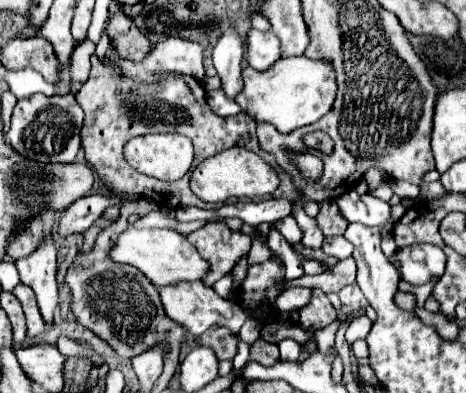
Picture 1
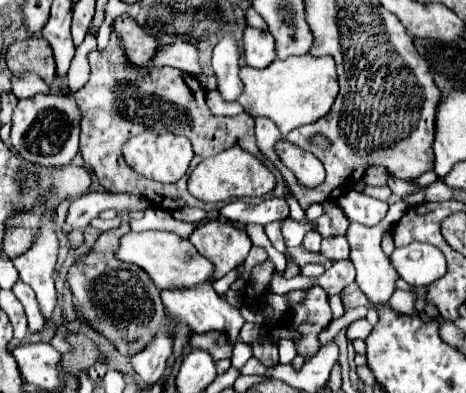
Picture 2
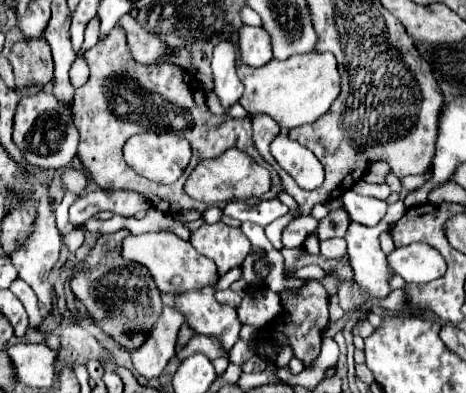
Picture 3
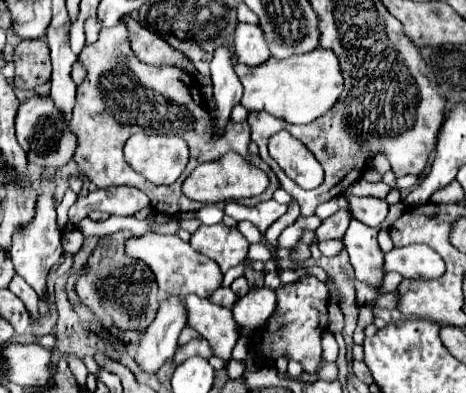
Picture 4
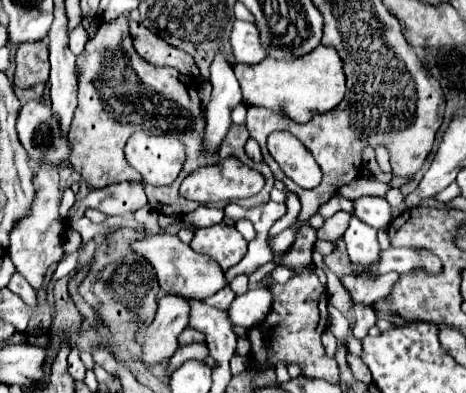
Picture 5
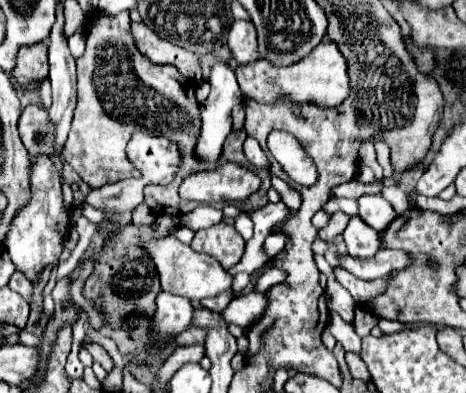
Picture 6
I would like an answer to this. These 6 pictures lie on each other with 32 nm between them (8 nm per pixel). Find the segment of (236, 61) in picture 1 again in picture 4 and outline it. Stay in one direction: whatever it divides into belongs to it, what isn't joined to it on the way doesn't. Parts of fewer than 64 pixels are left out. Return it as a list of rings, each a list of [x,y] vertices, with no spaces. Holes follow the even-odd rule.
[[[220,46],[214,50],[214,58],[210,64],[212,82],[214,82],[214,102],[216,110],[212,110],[214,128],[222,130],[230,120],[230,110],[240,104],[242,84],[234,72],[234,54],[228,46]]]

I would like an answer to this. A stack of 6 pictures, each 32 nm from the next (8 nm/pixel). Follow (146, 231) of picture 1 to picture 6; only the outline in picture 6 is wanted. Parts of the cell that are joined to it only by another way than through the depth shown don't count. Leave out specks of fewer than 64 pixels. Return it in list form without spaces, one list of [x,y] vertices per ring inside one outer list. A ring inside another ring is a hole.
[[[174,234],[164,236],[164,238],[154,238],[148,244],[142,244],[142,248],[150,256],[150,260],[156,264],[162,290],[184,296],[192,302],[200,302],[202,298],[216,296],[222,290],[230,290],[232,286],[232,276],[218,264],[218,260],[214,260],[208,254],[194,252],[190,246],[176,240]]]

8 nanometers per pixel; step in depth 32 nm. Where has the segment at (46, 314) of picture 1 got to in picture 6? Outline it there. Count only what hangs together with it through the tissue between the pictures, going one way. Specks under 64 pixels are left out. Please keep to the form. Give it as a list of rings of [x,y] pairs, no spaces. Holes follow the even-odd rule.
[[[36,158],[30,174],[32,182],[32,200],[22,212],[14,218],[8,234],[6,234],[6,252],[10,254],[12,262],[16,264],[16,270],[24,272],[24,276],[32,282],[40,282],[40,272],[48,266],[58,262],[64,238],[70,230],[70,210],[64,210],[62,202],[62,188],[60,188],[60,174],[56,168],[52,168],[52,162],[48,158]]]

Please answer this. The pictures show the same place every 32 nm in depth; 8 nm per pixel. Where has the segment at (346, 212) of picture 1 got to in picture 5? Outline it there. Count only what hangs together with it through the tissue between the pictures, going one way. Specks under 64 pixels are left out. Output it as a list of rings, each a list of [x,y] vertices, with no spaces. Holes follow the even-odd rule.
[[[374,196],[356,198],[354,216],[376,230],[382,230],[390,222],[390,204],[384,198],[374,198]]]

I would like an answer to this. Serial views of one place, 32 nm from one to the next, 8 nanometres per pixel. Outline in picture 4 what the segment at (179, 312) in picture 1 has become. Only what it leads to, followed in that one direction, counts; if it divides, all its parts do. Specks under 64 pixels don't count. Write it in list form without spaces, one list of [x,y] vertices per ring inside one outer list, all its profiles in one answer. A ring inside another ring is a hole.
[[[184,296],[180,302],[188,312],[188,326],[210,340],[218,358],[230,360],[230,352],[240,338],[232,308],[214,304],[210,296]]]

